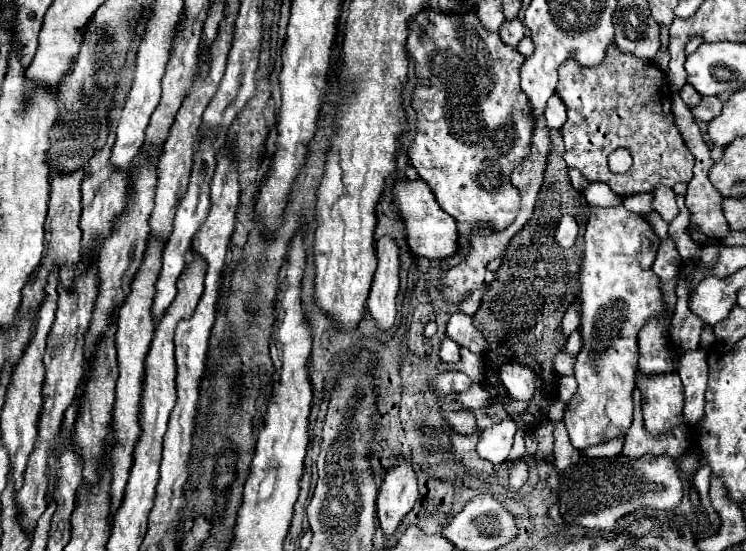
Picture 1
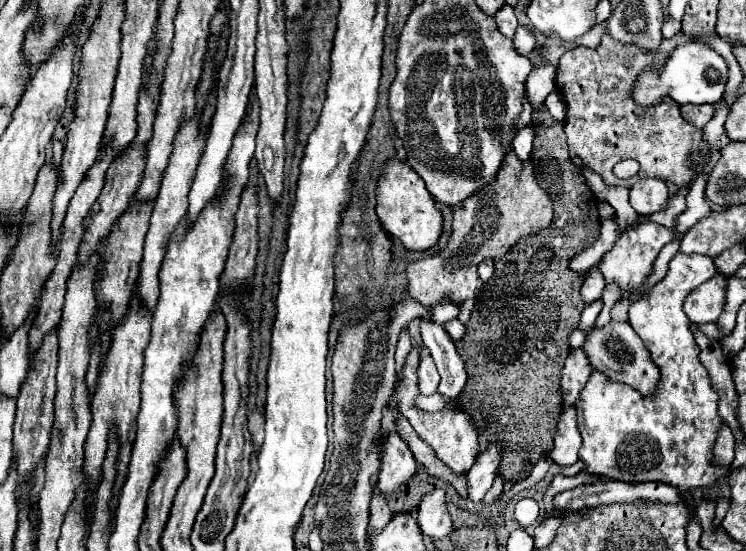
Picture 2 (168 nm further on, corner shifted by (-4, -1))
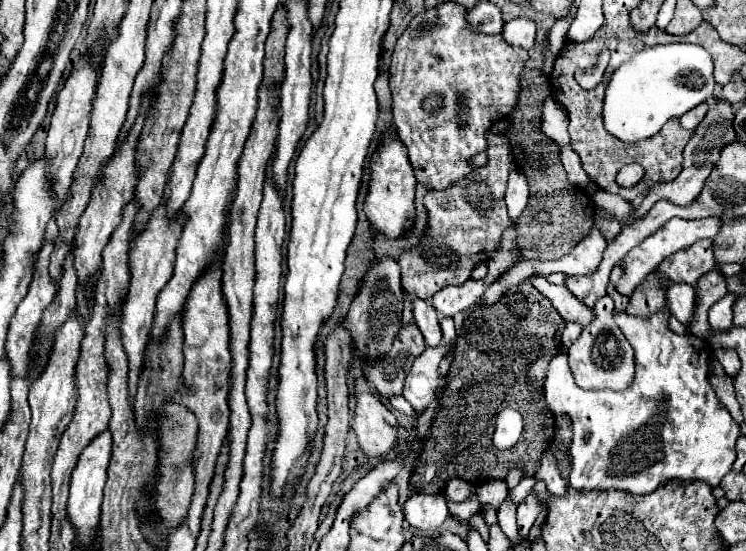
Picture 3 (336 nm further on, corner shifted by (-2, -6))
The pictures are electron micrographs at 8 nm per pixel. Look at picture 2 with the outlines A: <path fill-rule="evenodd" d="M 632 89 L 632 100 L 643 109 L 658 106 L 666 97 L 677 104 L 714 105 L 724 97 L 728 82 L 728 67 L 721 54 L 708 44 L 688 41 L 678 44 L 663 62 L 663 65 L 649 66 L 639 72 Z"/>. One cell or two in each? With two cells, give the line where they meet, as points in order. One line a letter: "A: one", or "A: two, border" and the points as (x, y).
A: one

